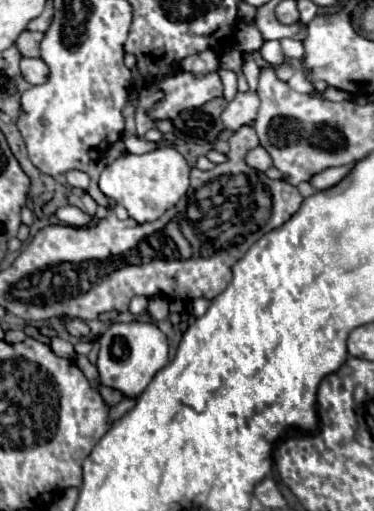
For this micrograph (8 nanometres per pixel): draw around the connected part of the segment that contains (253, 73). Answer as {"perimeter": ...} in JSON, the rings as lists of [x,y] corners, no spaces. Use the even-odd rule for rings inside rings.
{"perimeter":[[[245,52],[243,74],[245,74],[247,82],[249,82],[251,92],[257,92],[257,86],[259,86],[259,72],[261,72],[261,70],[257,68],[257,64],[255,64],[255,60],[253,60],[253,54],[251,54],[251,52]]]}

